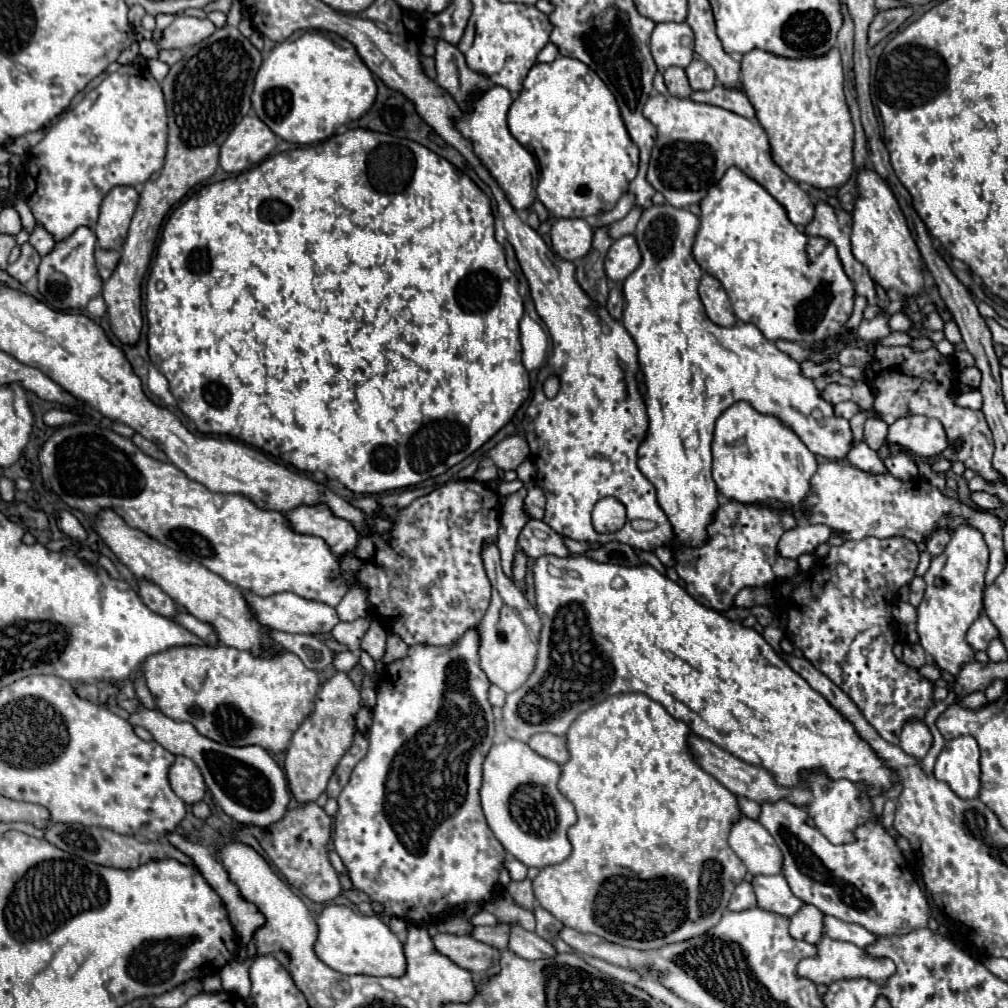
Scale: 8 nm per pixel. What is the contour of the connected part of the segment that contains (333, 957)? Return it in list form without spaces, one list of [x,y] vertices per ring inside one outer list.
[[[325,906],[317,918],[319,938],[315,942],[317,956],[341,974],[367,974],[367,976],[403,976],[407,968],[403,942],[389,930],[377,916],[355,914],[347,906]]]

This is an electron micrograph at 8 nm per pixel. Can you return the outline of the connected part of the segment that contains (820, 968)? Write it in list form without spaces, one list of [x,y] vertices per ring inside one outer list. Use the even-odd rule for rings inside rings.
[[[825,936],[819,944],[817,944],[817,956],[815,958],[805,958],[799,962],[797,972],[809,980],[813,980],[815,984],[831,984],[835,980],[851,980],[851,978],[867,978],[879,986],[883,986],[893,974],[895,974],[895,964],[891,958],[871,958],[867,956],[865,950],[857,948],[855,944],[847,944],[847,942],[839,942],[839,940],[831,940],[829,936]]]

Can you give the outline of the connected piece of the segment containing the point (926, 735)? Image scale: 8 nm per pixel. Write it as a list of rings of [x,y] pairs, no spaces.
[[[909,720],[905,726],[903,726],[903,732],[901,732],[901,748],[915,756],[915,758],[925,758],[925,754],[929,752],[933,744],[933,736],[927,728],[927,724],[923,720]]]

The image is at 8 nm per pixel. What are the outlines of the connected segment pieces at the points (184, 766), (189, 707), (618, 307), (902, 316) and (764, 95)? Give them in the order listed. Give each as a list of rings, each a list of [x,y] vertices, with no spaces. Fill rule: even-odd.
[[[177,756],[175,764],[171,766],[169,782],[171,782],[173,792],[185,804],[197,804],[197,802],[201,802],[203,796],[205,796],[205,790],[207,790],[199,768],[187,756]]]
[[[201,644],[201,646],[179,646],[157,652],[143,662],[147,686],[155,696],[157,708],[177,720],[193,724],[203,736],[231,746],[255,744],[267,748],[271,754],[281,754],[293,732],[313,712],[315,696],[321,688],[319,672],[305,668],[305,664],[287,650],[273,650],[271,656],[253,656],[251,652],[237,650],[225,644]]]
[[[615,284],[615,288],[609,292],[609,298],[607,298],[607,310],[613,318],[621,318],[623,314],[623,292],[621,292],[621,286]]]
[[[900,311],[891,316],[889,327],[892,331],[907,332],[913,327],[913,323],[905,312]]]
[[[831,48],[827,56],[803,56],[803,60],[751,50],[741,60],[741,82],[769,136],[773,160],[787,176],[815,188],[839,188],[851,178],[853,122],[843,94],[837,48]]]

